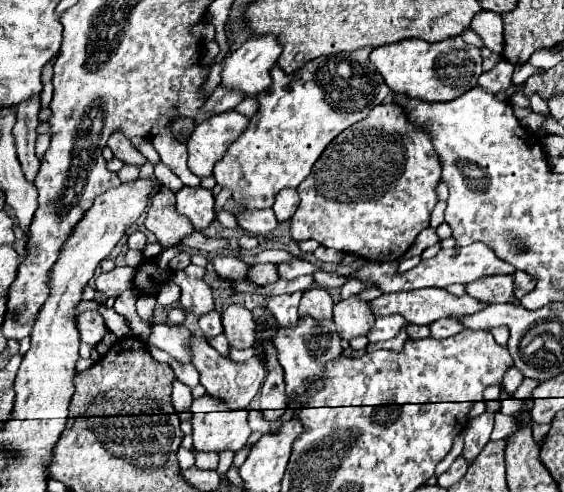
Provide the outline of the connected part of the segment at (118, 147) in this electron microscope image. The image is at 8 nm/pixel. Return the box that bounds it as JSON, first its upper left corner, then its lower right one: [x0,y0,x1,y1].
[108,131,144,165]

